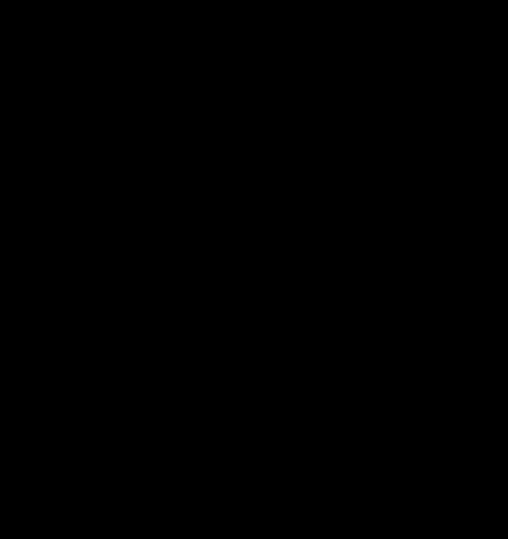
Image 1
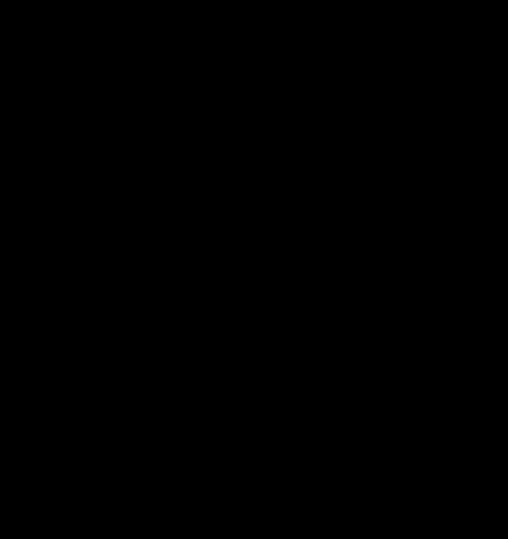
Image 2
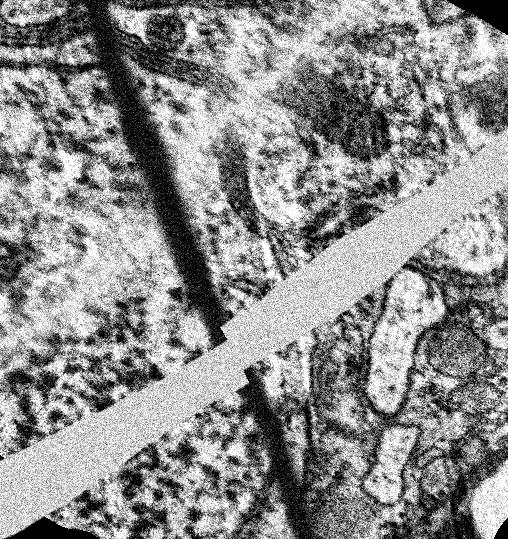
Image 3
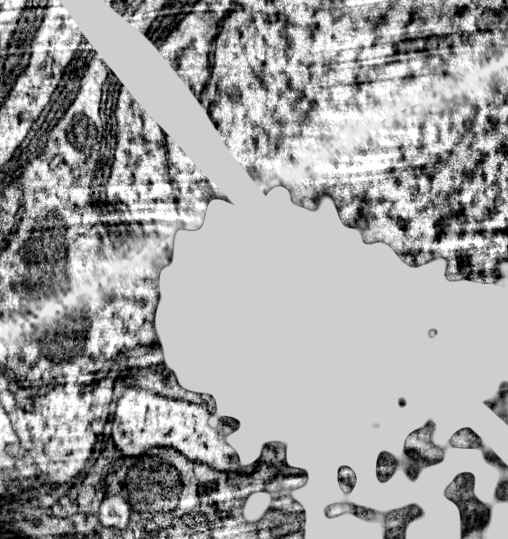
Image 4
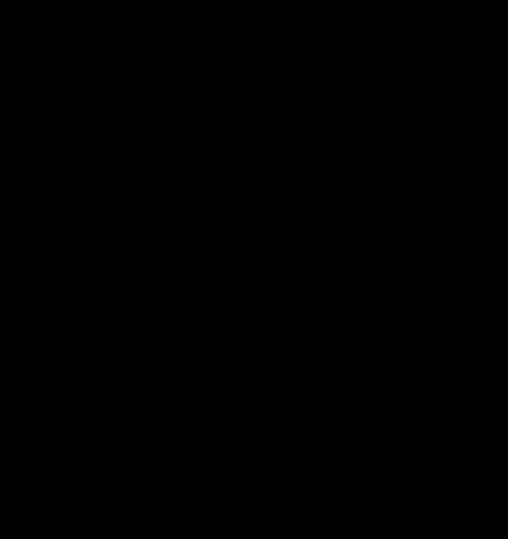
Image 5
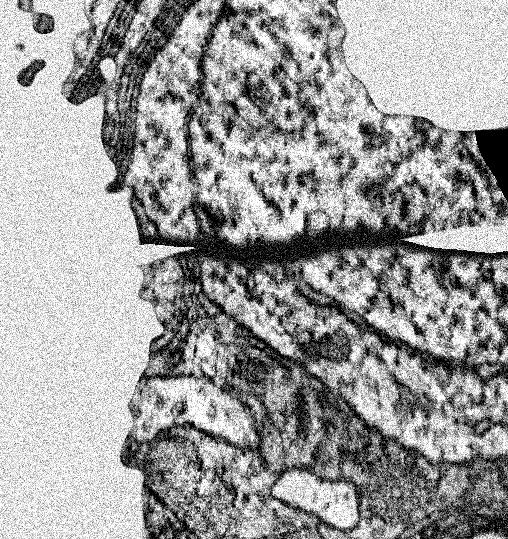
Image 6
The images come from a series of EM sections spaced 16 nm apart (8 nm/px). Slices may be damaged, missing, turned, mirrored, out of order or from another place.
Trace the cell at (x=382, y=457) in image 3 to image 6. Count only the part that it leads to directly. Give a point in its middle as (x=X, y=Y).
(x=336, y=503)

